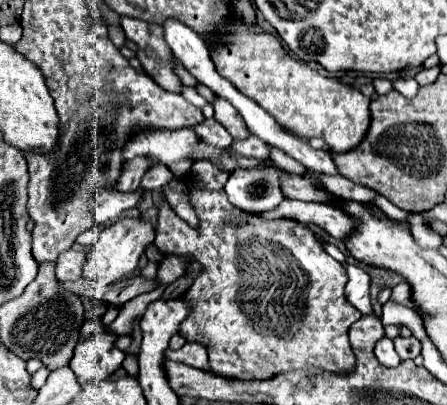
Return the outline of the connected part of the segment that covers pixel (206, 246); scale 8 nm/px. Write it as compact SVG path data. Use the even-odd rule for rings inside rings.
M192 187L190 201L196 209L196 215L200 217L200 229L196 231L188 223L184 223L164 201L158 209L160 219L154 245L166 255L192 253L196 261L204 263L204 273L186 291L188 301L192 303L192 315L188 315L188 319L180 325L180 333L188 341L206 345L212 369L218 375L246 381L272 379L294 369L304 369L314 375L320 375L324 371L338 375L352 373L356 367L356 355L348 341L348 329L362 315L344 295L348 281L344 265L326 255L316 235L306 225L290 219L254 219L252 213L230 207L224 191L212 193L202 187ZM228 215L252 219L240 227L220 227L220 219L226 219ZM252 325L264 325L264 331L258 331Z

